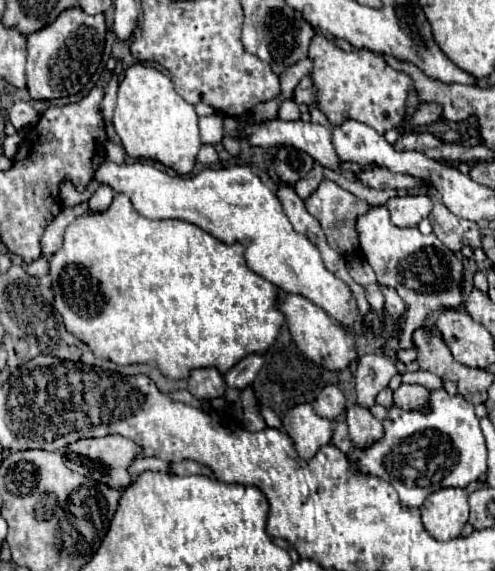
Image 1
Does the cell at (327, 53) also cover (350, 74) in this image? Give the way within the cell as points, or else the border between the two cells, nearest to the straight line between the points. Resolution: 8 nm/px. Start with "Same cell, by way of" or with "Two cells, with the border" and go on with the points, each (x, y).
Same cell, by way of (340, 63)

